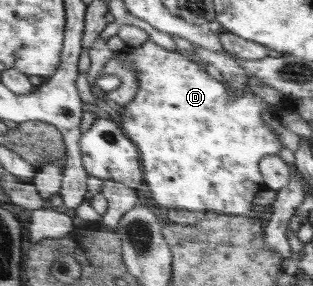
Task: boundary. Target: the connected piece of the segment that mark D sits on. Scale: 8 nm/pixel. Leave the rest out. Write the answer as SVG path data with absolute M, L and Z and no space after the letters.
M150 41L133 47L126 56L139 73L139 92L131 103L122 106L119 118L123 132L135 142L142 154L148 196L168 212L213 210L225 215L249 214L257 192L268 189L259 170L259 161L265 156L278 155L283 149L279 132L261 118L261 114L267 111L277 117L277 108L268 109L253 91L239 93L239 98L229 96L227 86L211 78L203 63Z

